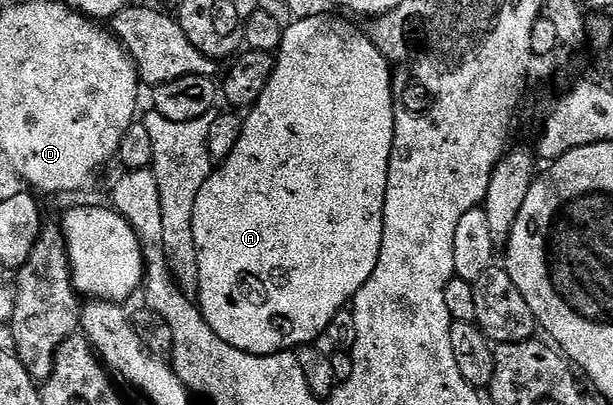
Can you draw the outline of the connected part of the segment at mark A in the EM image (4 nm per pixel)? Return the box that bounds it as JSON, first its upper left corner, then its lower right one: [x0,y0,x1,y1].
[193,16,395,354]

